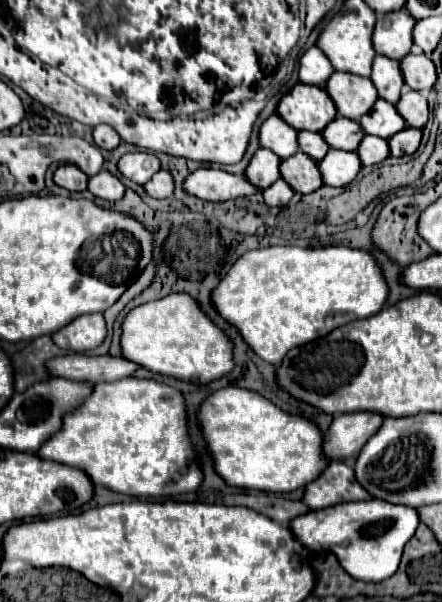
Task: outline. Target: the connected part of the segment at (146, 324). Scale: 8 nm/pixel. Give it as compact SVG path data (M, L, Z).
M170 293L132 309L122 325L122 353L134 363L192 383L210 383L234 369L234 345L188 293Z

